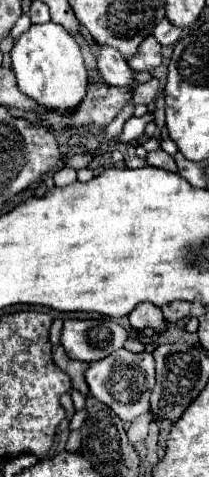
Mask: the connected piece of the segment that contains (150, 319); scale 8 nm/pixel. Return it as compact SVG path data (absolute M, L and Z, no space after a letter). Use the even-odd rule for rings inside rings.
M149 301L137 305L137 309L133 309L133 313L129 313L129 323L137 331L147 329L147 327L155 329L157 333L167 331L167 319L163 317L163 311Z

